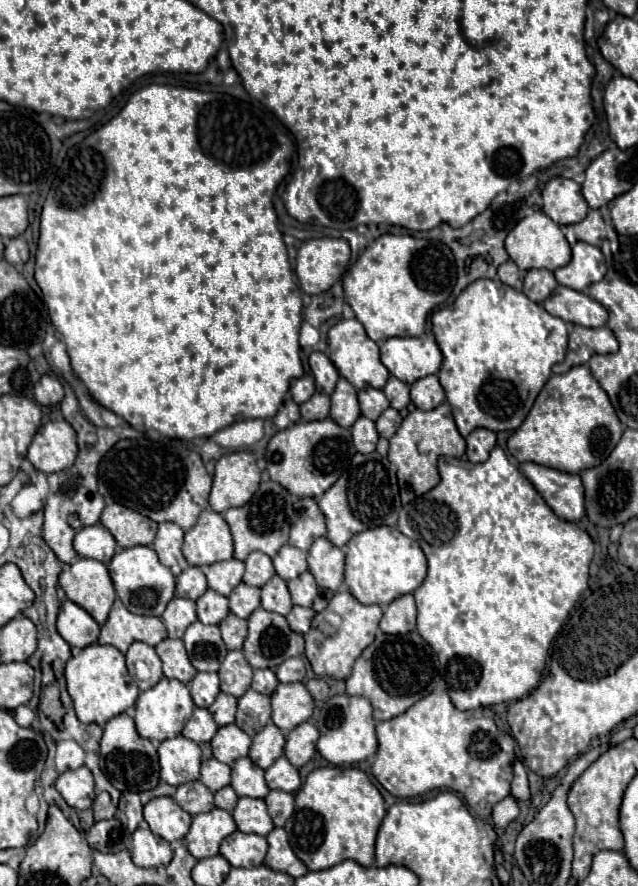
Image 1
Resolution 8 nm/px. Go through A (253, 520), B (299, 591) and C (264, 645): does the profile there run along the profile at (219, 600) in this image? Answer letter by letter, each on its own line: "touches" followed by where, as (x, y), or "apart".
A: apart
B: apart
C: apart

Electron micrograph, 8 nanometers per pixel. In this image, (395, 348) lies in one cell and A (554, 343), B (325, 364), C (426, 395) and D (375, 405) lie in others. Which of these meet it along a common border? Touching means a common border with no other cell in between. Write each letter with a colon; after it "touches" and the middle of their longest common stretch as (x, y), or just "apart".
A: touches (440, 351)
B: apart
C: touches (423, 376)
D: apart

